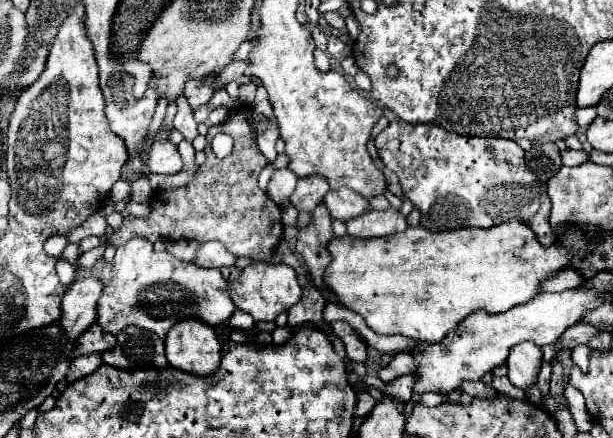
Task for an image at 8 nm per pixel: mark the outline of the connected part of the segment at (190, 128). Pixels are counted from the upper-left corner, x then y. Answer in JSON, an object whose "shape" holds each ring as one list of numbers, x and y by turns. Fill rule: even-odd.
{"shape":[[185,97,177,99,177,107,179,107,179,111,177,111,175,119,173,119,173,127,183,135,185,141,193,143,193,139,199,135,197,133,197,123,193,119,193,109,189,107,189,103,187,103]]}

